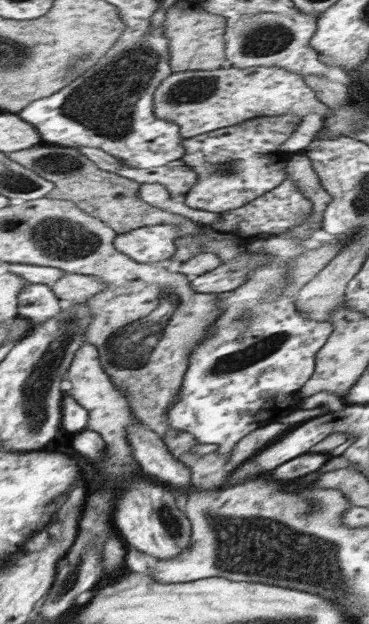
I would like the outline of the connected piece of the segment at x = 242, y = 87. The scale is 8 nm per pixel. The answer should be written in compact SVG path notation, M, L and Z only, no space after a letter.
M226 65L214 70L173 72L153 94L155 113L179 125L185 139L262 116L331 116L332 109L319 100L303 75L275 66L239 69Z

